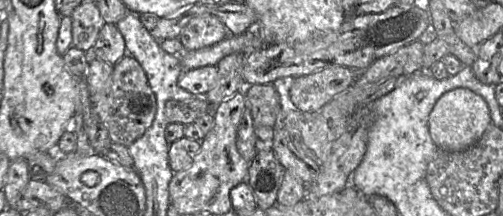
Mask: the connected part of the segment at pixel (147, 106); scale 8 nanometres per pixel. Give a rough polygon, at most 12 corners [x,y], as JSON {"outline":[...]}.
{"outline":[[130,54],[91,103],[112,142],[129,146],[157,109]]}

